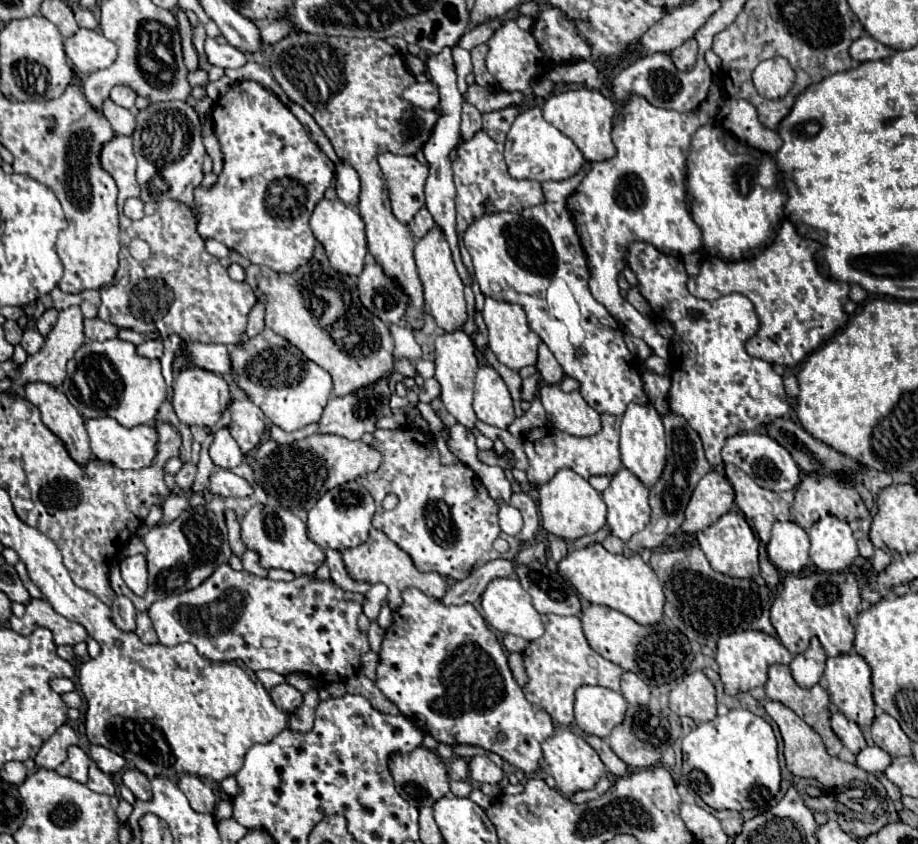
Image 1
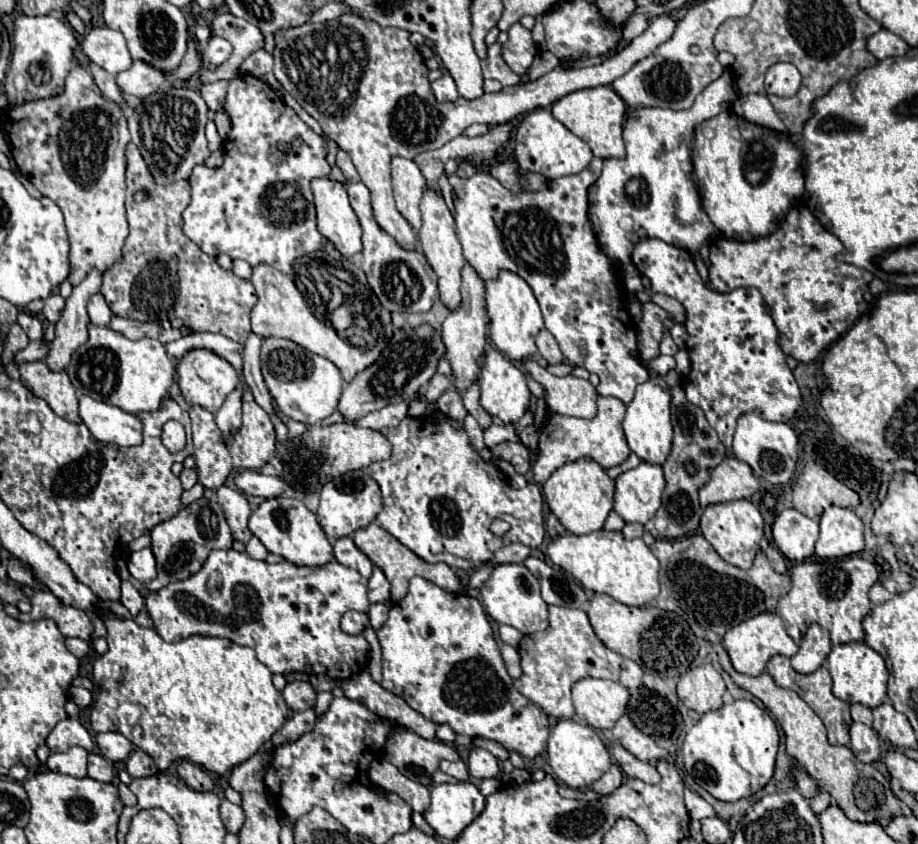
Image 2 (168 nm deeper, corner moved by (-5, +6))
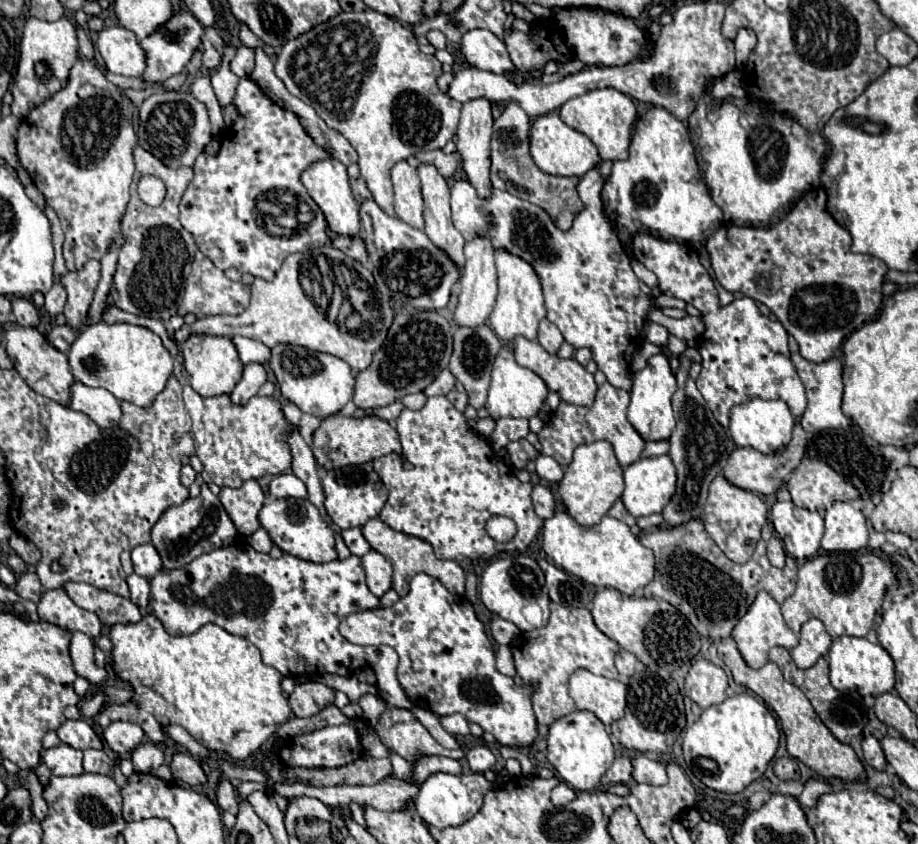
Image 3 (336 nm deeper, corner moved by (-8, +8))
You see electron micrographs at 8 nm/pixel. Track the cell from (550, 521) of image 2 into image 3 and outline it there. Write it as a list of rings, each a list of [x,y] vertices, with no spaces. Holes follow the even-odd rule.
[[[535,484],[531,498],[533,498],[533,506],[539,518],[551,518],[555,514],[555,496],[549,492],[549,488]]]

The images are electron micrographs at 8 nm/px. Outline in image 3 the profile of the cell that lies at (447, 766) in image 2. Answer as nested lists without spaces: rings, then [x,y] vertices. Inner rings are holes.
[[[419,756],[413,762],[413,776],[411,782],[415,786],[419,786],[423,780],[427,780],[427,776],[435,774],[435,772],[447,772],[447,774],[461,774],[461,764],[453,758],[445,758],[445,756]]]

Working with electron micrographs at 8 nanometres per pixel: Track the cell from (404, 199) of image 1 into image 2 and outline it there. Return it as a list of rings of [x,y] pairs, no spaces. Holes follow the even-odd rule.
[[[392,158],[392,186],[394,186],[394,198],[396,208],[400,214],[410,222],[414,230],[420,228],[420,200],[424,196],[424,190],[428,188],[428,182],[424,182],[424,174],[420,174],[420,168],[414,160],[408,158]]]

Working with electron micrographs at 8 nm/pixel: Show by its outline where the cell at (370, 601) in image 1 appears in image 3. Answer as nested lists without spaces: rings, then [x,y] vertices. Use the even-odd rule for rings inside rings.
[[[369,550],[363,558],[363,568],[365,568],[365,574],[367,574],[367,586],[369,590],[381,598],[389,588],[391,588],[391,578],[393,578],[393,568],[391,568],[391,562],[381,556],[377,550]]]

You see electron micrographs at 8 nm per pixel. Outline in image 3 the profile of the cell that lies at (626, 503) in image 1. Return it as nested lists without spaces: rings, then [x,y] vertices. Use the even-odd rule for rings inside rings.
[[[669,456],[641,458],[625,468],[625,492],[621,500],[635,518],[651,516],[651,514],[661,512],[669,504],[671,496],[675,494],[675,484],[677,484],[677,474]]]

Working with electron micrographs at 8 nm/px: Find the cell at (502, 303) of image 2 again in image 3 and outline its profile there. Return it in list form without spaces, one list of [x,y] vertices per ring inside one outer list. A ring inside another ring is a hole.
[[[499,248],[495,252],[495,264],[499,274],[499,294],[497,304],[489,316],[489,326],[501,340],[513,340],[515,336],[525,336],[527,340],[537,340],[537,324],[541,318],[545,318],[545,304],[543,304],[543,292],[537,272],[529,262],[523,258]]]

